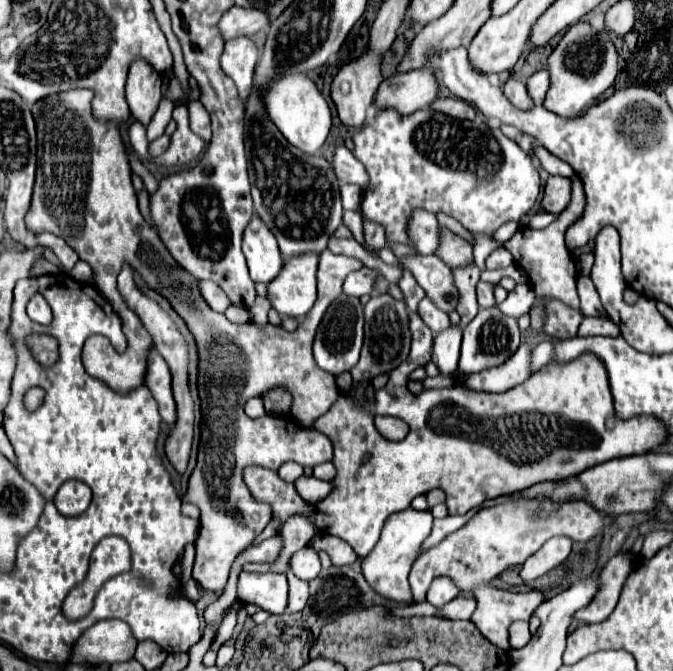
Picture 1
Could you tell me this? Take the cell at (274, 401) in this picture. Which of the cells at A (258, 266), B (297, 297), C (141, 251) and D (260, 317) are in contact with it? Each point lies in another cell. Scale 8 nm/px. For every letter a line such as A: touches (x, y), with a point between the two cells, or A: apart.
A: apart
B: apart
C: touches (289, 406)
D: apart

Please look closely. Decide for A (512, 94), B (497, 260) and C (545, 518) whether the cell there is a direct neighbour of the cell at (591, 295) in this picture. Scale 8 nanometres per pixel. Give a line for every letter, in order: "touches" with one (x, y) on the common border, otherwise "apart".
A: apart
B: apart
C: apart

